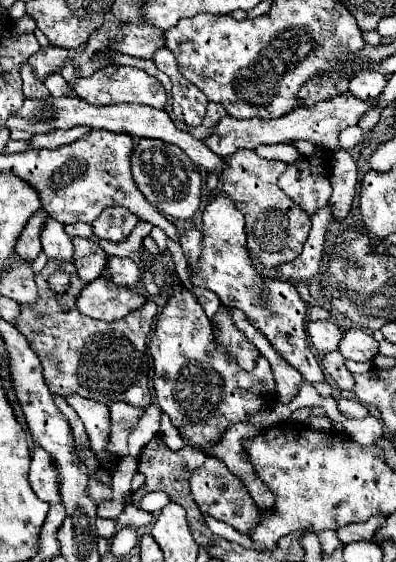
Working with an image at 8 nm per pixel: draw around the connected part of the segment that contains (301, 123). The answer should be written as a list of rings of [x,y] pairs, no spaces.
[[[351,94],[347,96],[337,96],[335,100],[317,104],[315,108],[295,108],[287,116],[275,118],[275,120],[259,120],[259,118],[249,118],[249,120],[235,120],[231,116],[225,116],[219,124],[217,130],[227,130],[225,136],[225,146],[231,146],[235,150],[239,148],[257,148],[259,144],[279,144],[279,142],[289,142],[289,140],[309,140],[311,144],[323,144],[331,150],[339,148],[339,132],[347,126],[355,126],[357,120],[371,108],[375,108],[377,100],[363,102]]]

